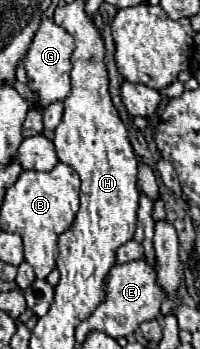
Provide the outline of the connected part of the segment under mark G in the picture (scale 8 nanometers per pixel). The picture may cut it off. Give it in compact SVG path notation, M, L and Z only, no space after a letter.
M47 17L41 21L41 25L29 45L29 51L23 57L23 65L27 71L27 85L39 93L43 107L47 107L53 101L63 101L69 95L69 91L71 91L69 73L71 73L73 47L75 47L73 37L63 27L59 27L55 21L47 19Z

